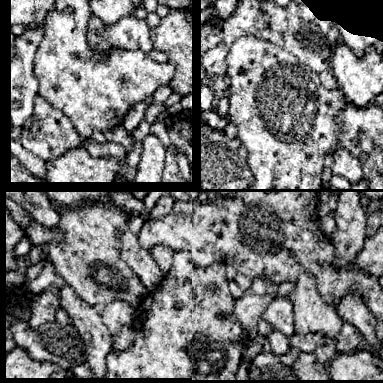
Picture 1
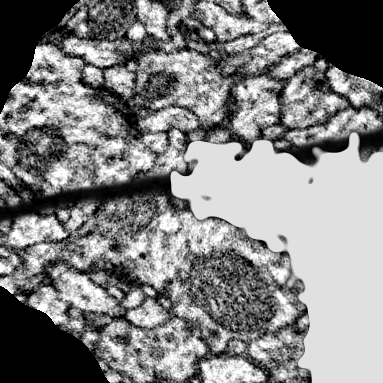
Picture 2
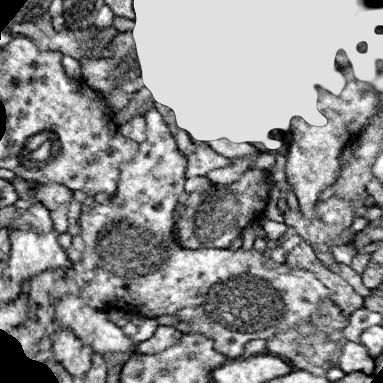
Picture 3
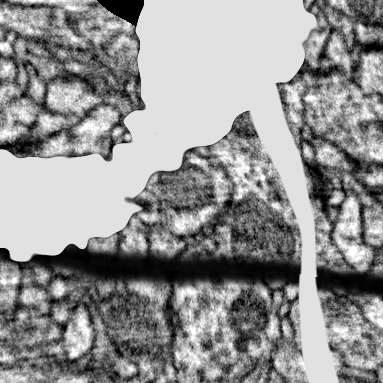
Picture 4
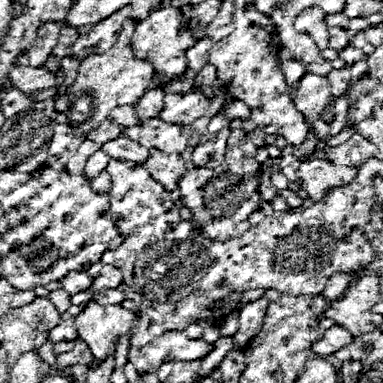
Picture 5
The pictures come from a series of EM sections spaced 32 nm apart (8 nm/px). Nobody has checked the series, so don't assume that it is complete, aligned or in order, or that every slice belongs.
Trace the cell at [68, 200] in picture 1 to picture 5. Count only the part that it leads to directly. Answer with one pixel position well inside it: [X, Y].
[163, 40]

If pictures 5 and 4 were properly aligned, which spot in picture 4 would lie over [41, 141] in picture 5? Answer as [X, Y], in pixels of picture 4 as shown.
[143, 312]

